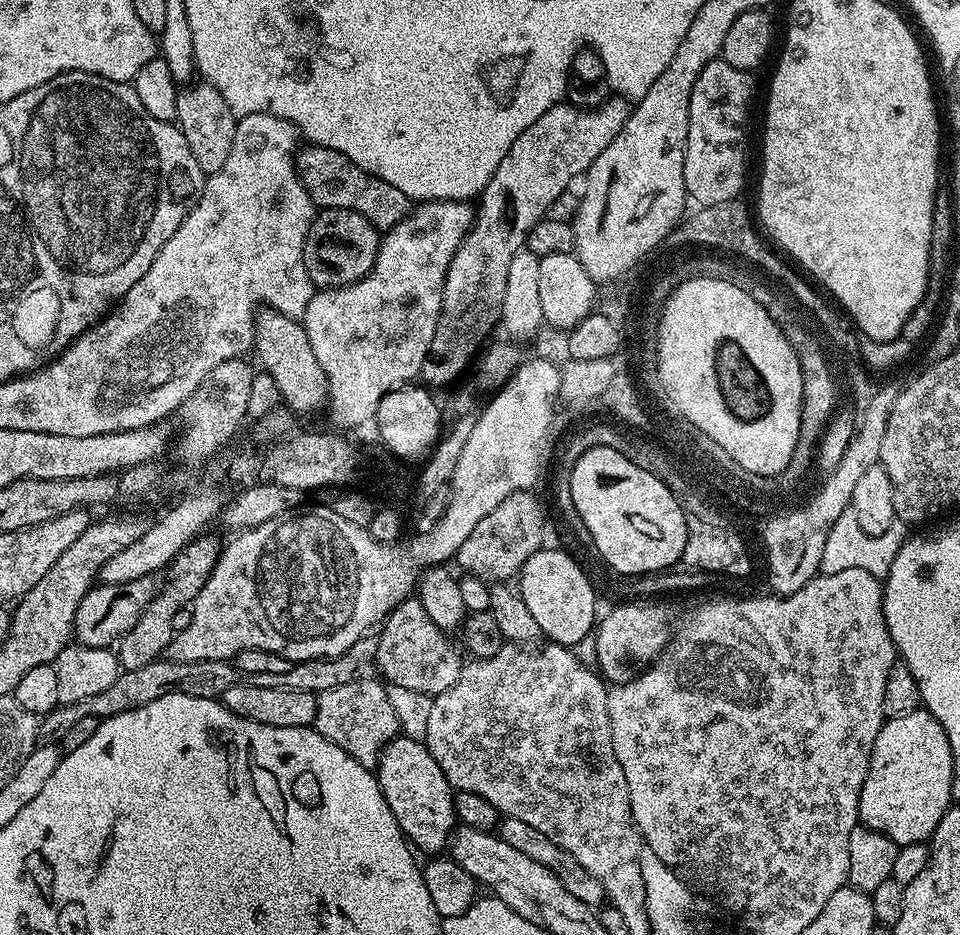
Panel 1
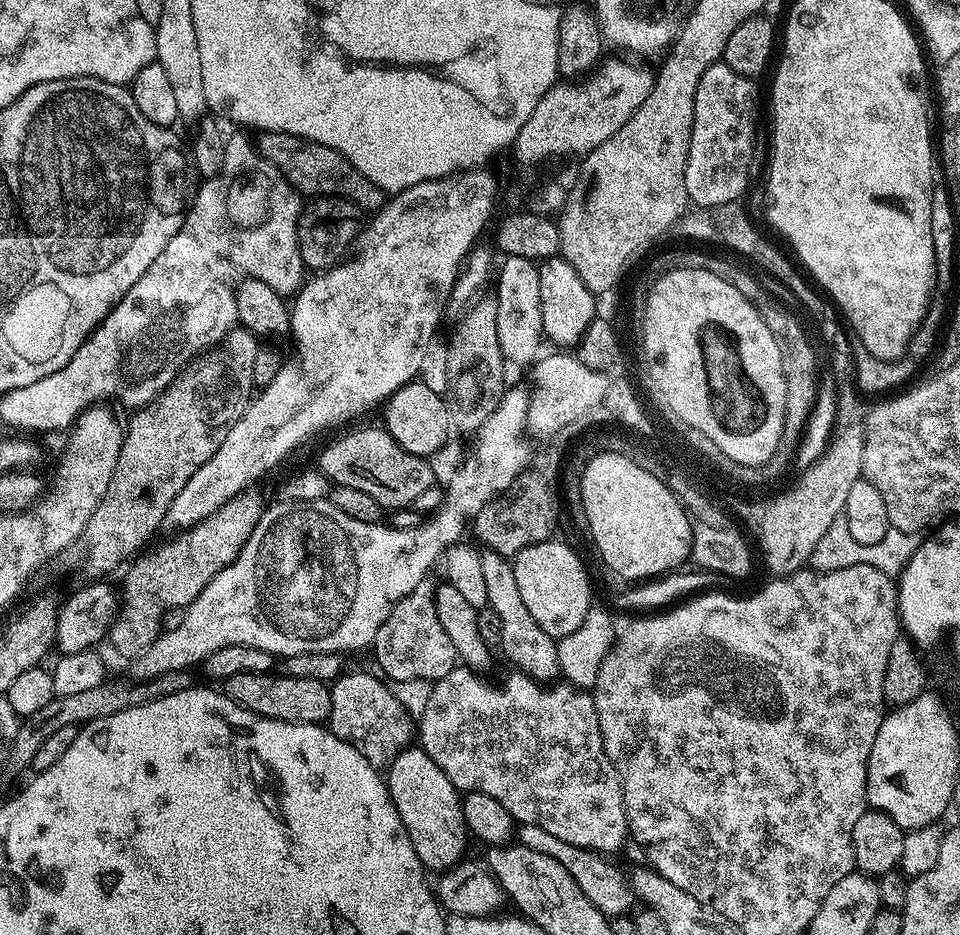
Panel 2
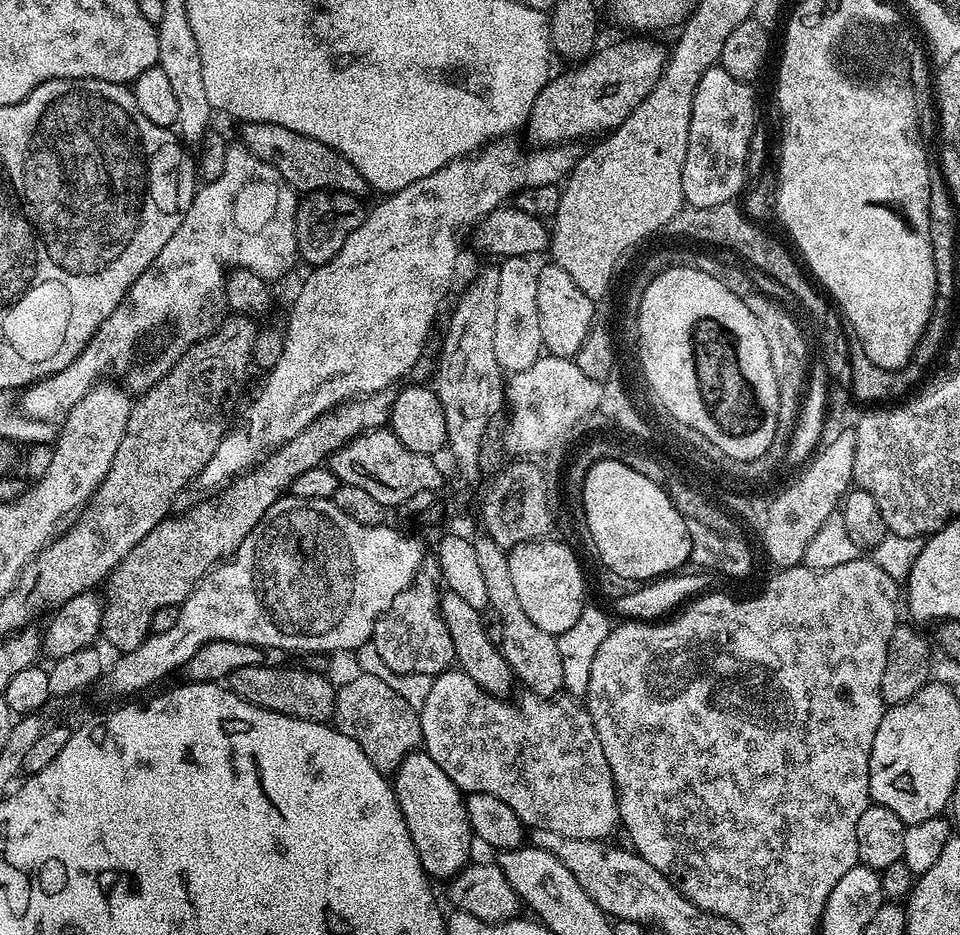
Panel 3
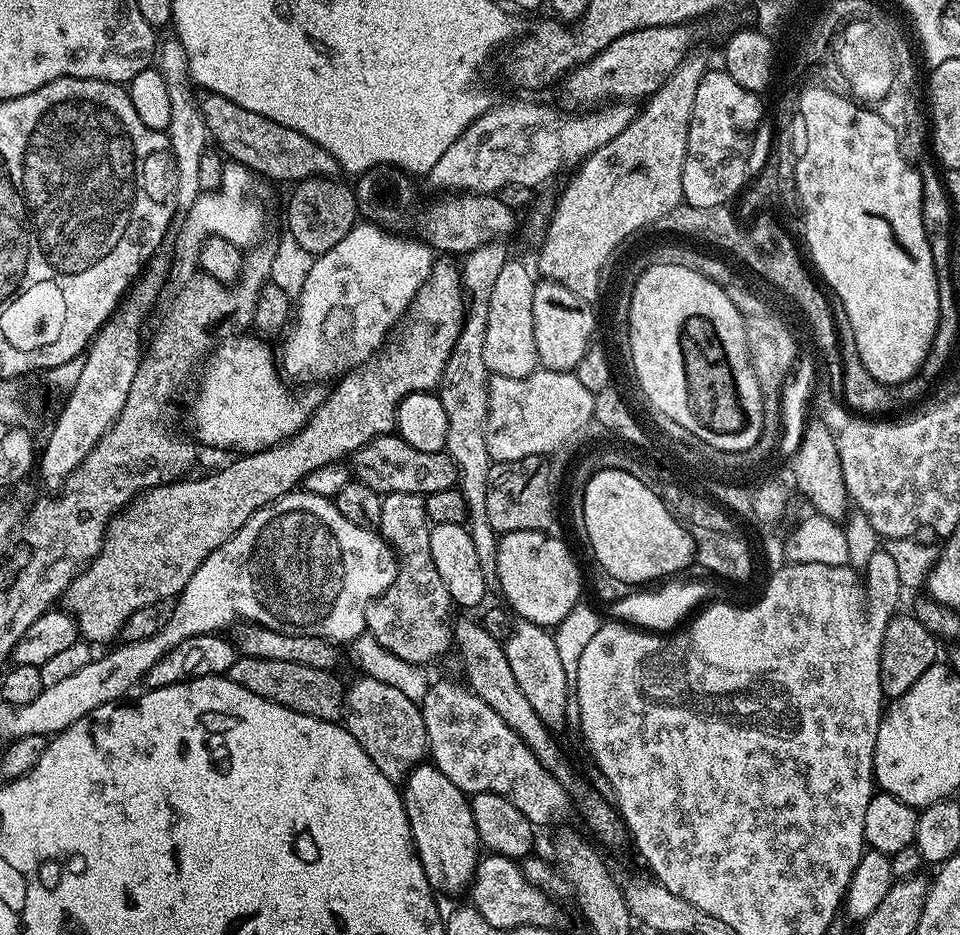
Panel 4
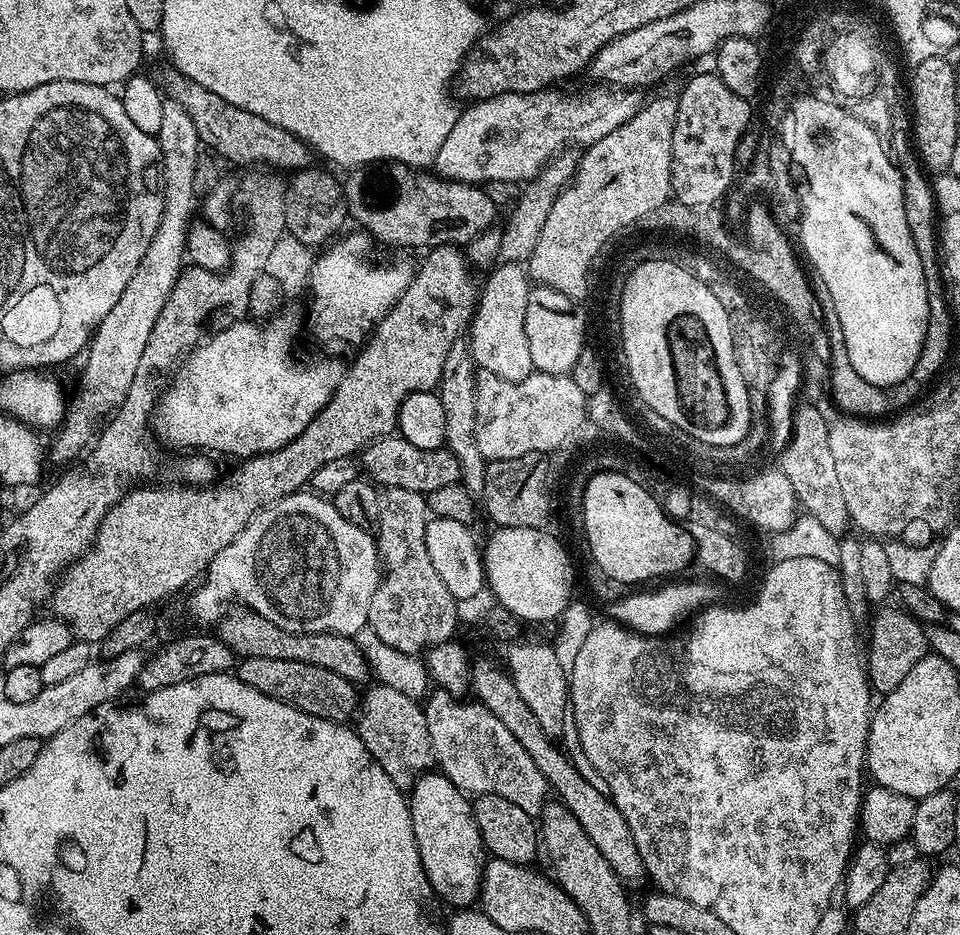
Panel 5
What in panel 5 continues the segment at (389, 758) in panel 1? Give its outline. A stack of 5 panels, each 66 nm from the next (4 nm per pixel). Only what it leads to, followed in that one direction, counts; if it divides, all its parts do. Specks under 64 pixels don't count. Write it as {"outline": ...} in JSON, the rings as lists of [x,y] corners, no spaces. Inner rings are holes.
{"outline":[[[439,770],[417,776],[410,789],[408,809],[422,866],[437,897],[445,905],[453,904],[456,910],[468,910],[477,903],[480,883],[484,881],[486,849],[472,806],[473,801]]]}

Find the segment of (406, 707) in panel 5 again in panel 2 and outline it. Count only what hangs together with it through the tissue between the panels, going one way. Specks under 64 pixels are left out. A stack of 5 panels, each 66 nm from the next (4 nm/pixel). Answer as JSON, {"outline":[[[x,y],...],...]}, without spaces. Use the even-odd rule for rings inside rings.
{"outline":[[[348,670],[331,681],[332,697],[326,724],[335,736],[355,746],[370,766],[384,770],[403,748],[413,743],[414,722],[398,698],[394,698],[391,687],[376,676]]]}

